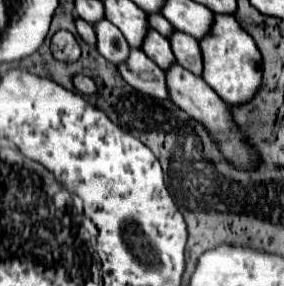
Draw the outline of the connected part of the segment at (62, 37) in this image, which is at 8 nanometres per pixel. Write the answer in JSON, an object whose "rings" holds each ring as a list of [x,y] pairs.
{"rings":[[[59,30],[51,38],[51,52],[61,62],[75,62],[81,56],[81,48],[75,36],[67,30]]]}

